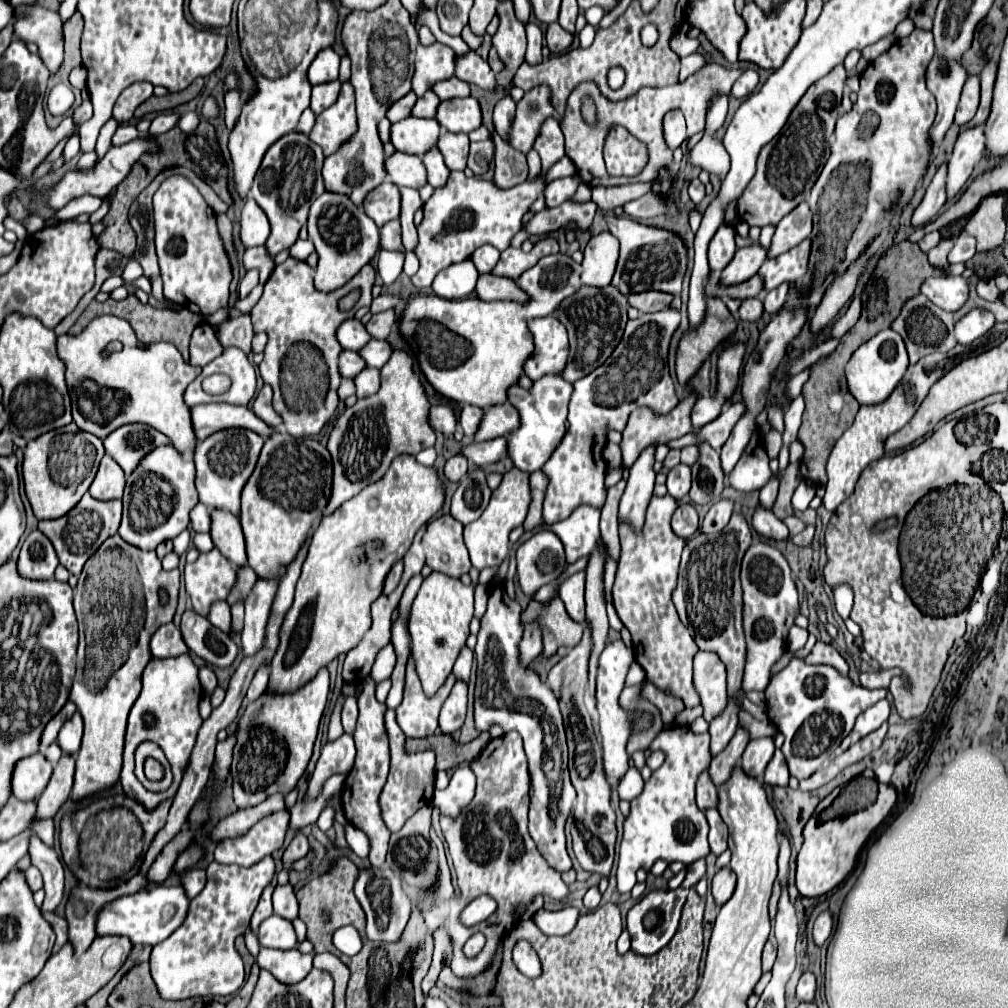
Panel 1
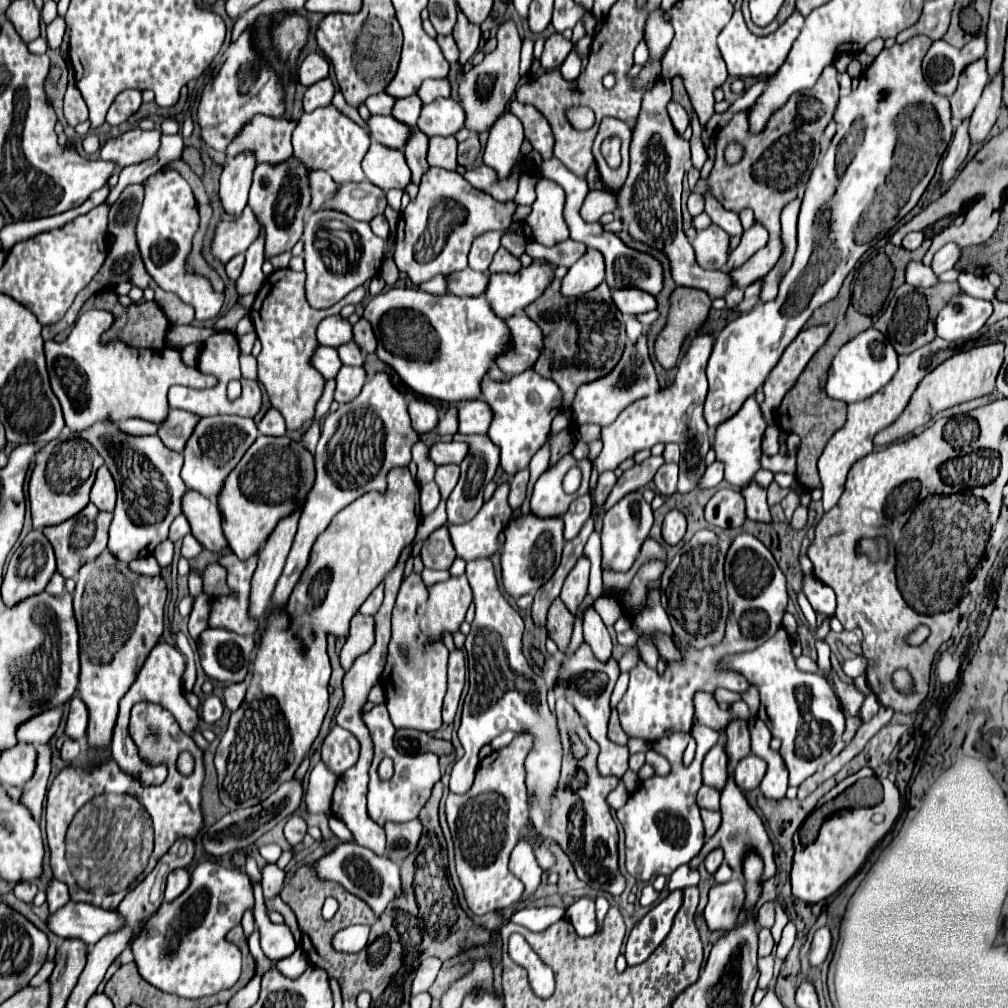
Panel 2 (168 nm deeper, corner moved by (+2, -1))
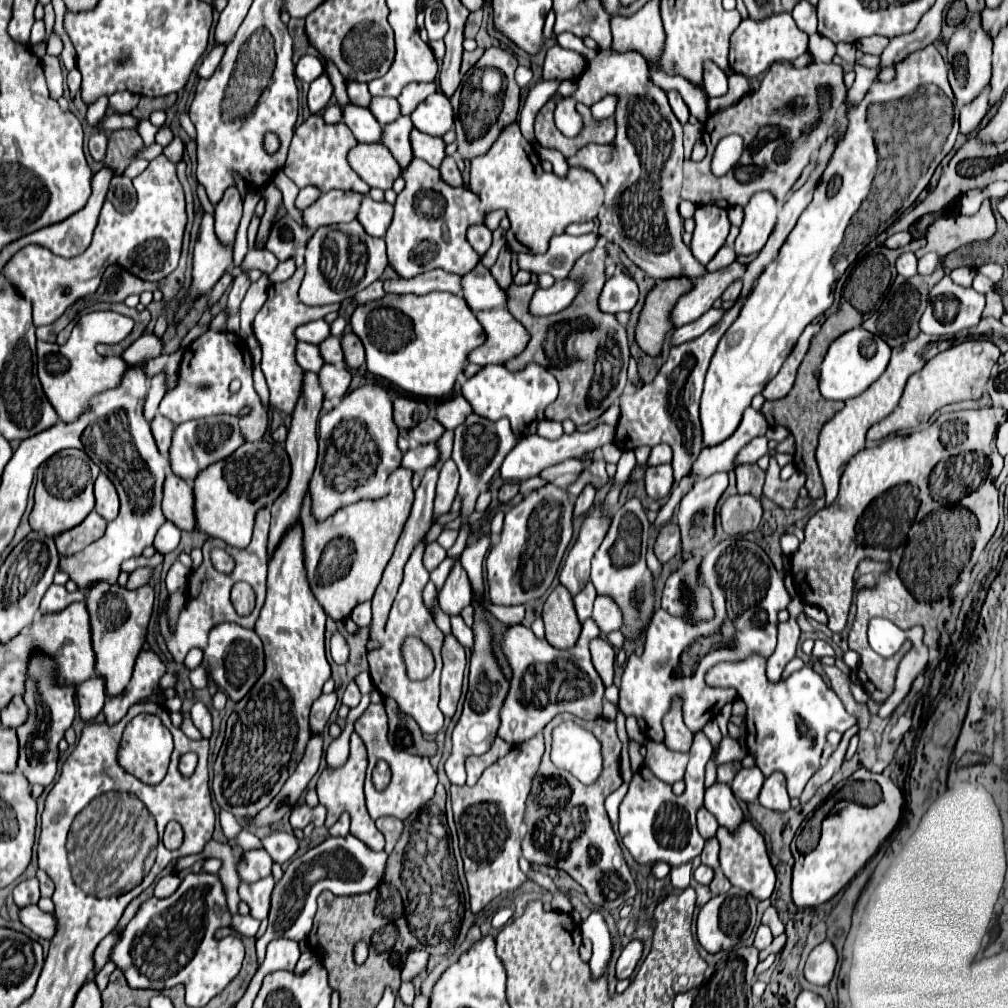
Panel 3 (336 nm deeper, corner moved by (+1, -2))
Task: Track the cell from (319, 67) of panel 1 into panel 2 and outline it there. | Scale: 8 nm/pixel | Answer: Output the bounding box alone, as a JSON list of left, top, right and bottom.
[299,53,329,87]

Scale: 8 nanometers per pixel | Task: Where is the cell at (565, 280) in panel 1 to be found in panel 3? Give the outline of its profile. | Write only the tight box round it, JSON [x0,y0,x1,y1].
[462,264,508,312]

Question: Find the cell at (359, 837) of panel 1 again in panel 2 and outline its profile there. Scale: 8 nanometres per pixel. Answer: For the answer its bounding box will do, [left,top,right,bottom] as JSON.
[329,817,353,841]

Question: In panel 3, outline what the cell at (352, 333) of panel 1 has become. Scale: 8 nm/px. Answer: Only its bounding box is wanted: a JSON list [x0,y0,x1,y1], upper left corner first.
[296,320,330,344]

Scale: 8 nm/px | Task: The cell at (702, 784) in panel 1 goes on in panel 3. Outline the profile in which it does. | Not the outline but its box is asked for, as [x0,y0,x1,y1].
[702,836,718,868]

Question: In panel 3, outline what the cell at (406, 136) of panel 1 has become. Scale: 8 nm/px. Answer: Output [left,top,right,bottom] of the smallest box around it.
[342,104,384,142]

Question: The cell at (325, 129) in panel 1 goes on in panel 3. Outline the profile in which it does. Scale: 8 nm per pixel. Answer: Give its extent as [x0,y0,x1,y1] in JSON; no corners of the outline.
[282,114,370,194]

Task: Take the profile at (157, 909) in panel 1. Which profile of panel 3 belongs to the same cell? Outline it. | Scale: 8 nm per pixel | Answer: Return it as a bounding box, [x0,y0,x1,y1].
[20,904,58,940]

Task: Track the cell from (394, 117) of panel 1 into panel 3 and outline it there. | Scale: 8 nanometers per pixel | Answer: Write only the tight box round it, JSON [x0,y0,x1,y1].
[348,82,372,108]

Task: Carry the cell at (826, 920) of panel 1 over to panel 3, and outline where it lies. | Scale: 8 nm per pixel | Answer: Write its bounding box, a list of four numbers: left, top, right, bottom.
[804,940,836,986]

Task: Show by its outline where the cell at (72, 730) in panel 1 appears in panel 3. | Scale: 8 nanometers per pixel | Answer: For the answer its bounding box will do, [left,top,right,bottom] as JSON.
[76,678,106,722]

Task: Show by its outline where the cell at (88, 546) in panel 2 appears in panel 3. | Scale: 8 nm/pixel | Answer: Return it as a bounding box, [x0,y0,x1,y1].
[54,510,106,556]

